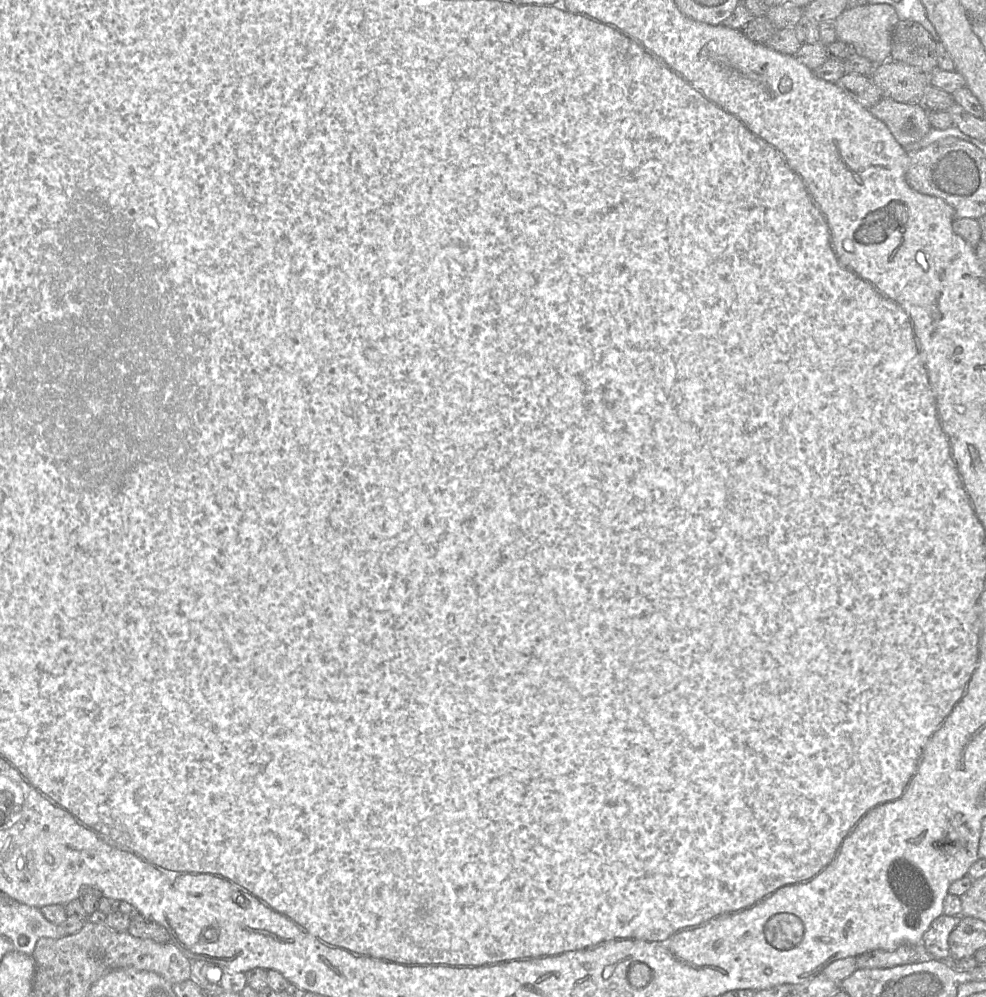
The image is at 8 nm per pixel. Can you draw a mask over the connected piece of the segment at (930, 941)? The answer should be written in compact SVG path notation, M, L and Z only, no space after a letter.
M940 915L924 933L922 943L936 960L950 960L948 938L952 930L959 924L961 916Z

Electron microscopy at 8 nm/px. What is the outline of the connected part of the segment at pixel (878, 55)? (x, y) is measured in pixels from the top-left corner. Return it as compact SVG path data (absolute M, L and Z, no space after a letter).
M867 4L846 9L835 20L837 39L851 45L856 54L869 59L875 65L891 57L891 36L900 21L896 10L888 4Z

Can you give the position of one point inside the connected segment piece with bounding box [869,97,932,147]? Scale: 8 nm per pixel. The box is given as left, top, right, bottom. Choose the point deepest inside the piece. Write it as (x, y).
(908, 122)

